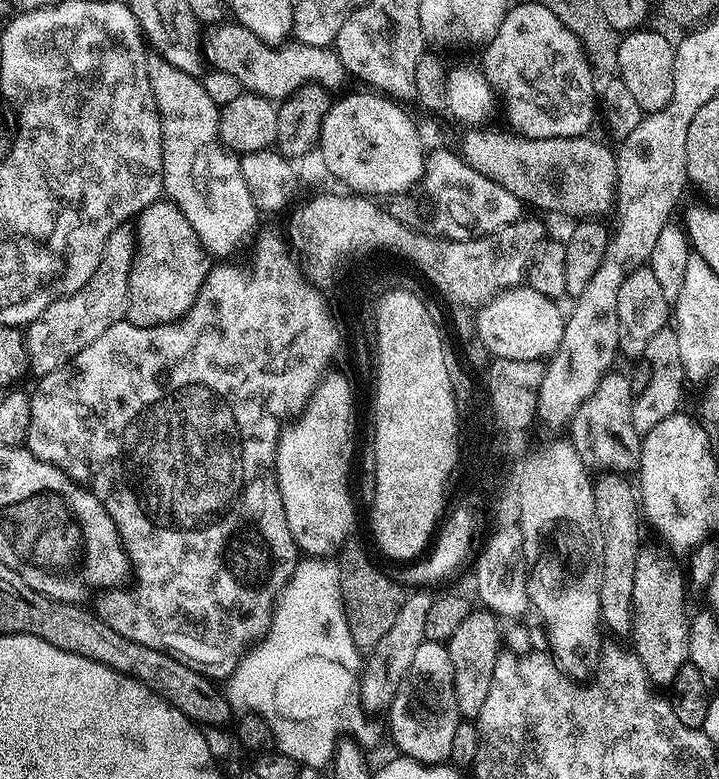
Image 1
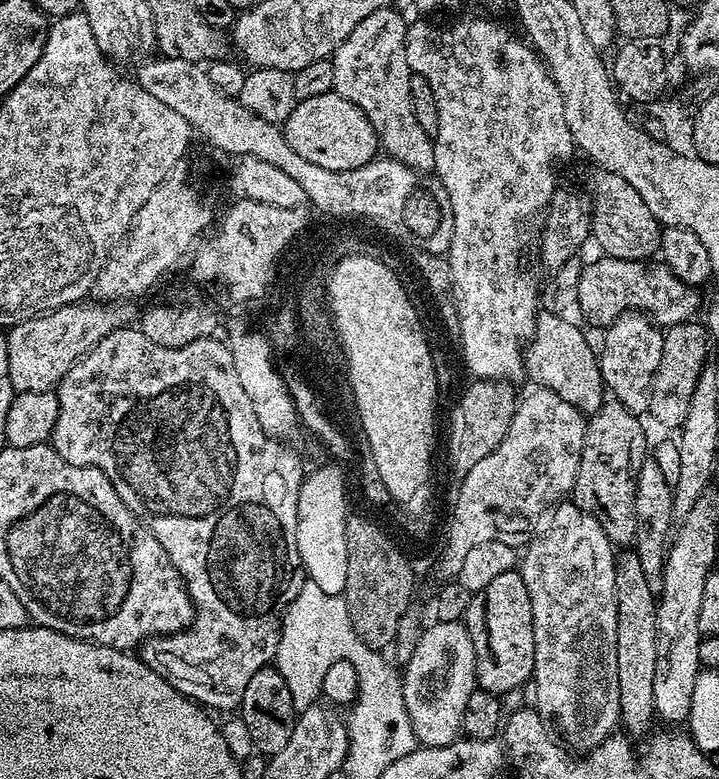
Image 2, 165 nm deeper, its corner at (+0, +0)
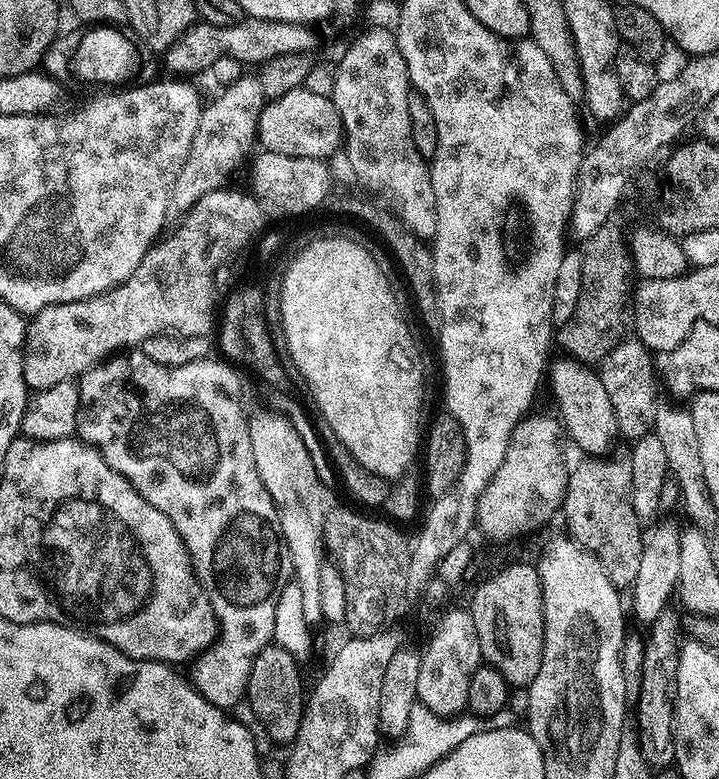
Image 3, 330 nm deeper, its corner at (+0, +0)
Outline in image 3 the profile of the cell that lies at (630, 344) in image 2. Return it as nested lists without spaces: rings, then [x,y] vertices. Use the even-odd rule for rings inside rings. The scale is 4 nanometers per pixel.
[[[625,338],[621,344],[614,346],[614,350],[598,366],[598,375],[602,386],[606,386],[606,395],[610,397],[610,406],[614,406],[619,435],[623,439],[625,436],[628,442],[635,442],[654,429],[654,410],[658,393],[656,393],[656,368],[652,365],[652,359],[654,359],[653,353],[639,338]]]

